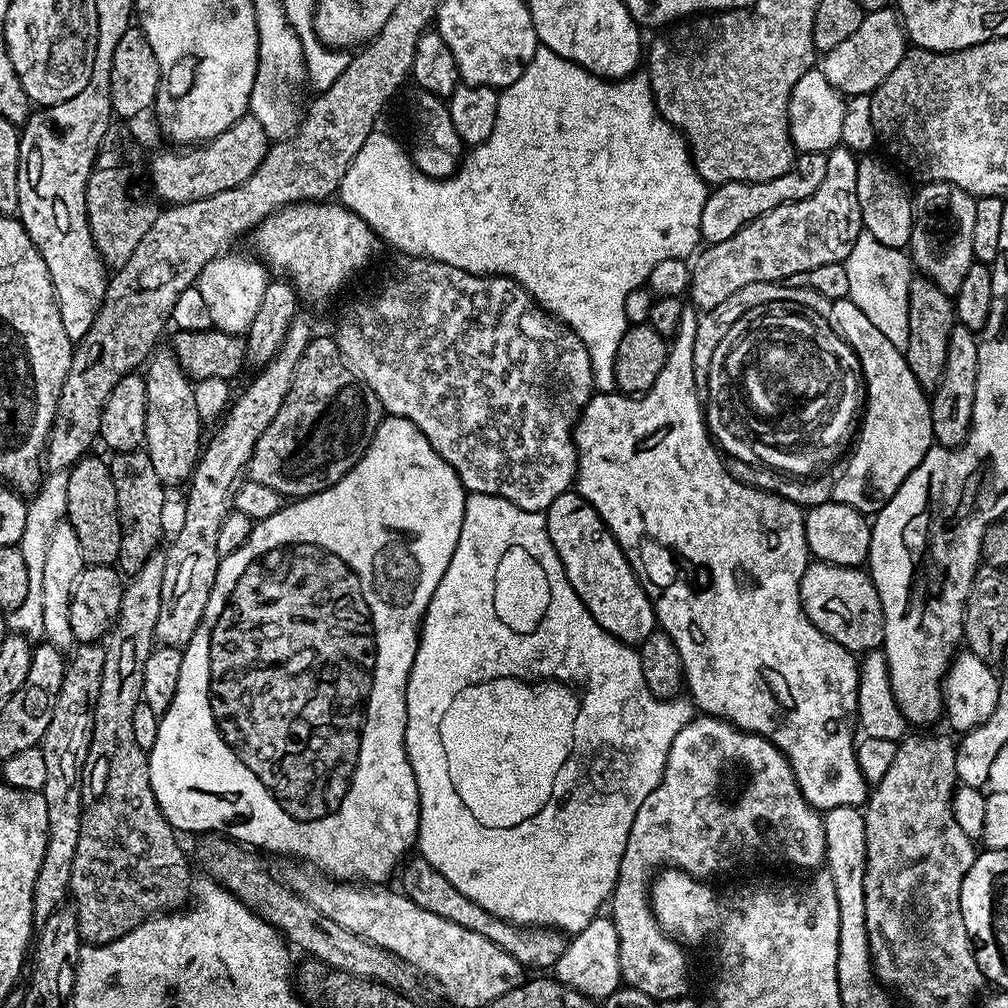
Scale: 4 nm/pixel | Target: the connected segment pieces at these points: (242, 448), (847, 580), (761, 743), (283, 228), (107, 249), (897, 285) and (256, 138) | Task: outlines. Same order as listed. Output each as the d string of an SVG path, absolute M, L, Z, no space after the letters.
M304 314L297 315L296 321L286 330L286 338L274 354L274 358L263 368L258 376L252 380L252 385L245 390L231 403L227 414L219 421L216 434L212 441L203 445L200 460L196 463L195 470L192 471L188 487L188 501L184 504L184 525L176 532L176 537L172 540L172 545L166 548L164 561L166 570L162 574L162 610L158 610L158 626L156 627L156 640L164 646L186 646L192 640L192 635L198 630L202 622L202 614L206 610L206 602L210 602L210 590L214 586L216 571L221 562L218 554L218 532L222 530L222 522L234 510L236 495L242 487L248 475L248 463L252 457L254 446L258 438L262 438L262 430L274 422L274 414L282 410L282 402L292 385L294 374L298 370L298 362L302 354L306 354L306 346L314 338L312 324L304 317Z
M809 563L800 579L800 605L810 623L853 654L875 652L884 642L884 615L878 590L863 567Z
M707 714L697 715L689 724L684 724L682 730L678 730L674 742L670 742L670 754L666 758L664 773L654 790L646 794L642 806L638 806L638 814L634 814L634 826L630 826L630 838L626 838L626 850L622 854L620 869L616 875L616 885L610 897L610 919L614 930L618 930L618 966L620 967L620 979L625 985L634 990L642 990L642 994L651 996L657 1002L679 1000L685 995L688 988L688 956L680 949L681 945L673 940L658 926L658 922L652 913L652 901L650 889L654 877L665 868L680 868L697 878L712 878L719 872L728 872L731 868L740 868L743 864L789 864L792 868L808 868L816 870L825 863L824 847L824 822L821 813L811 808L806 798L801 794L798 782L792 773L792 767L783 752L778 751L765 736L759 736L753 732L746 732L743 728L735 728L726 720L720 720L716 716Z
M339 202L287 204L285 208L267 216L255 229L255 236L255 251L262 257L263 263L273 273L286 274L297 293L301 297L309 296L312 300L324 300L327 296L334 295L355 272L360 272L367 266L368 259L375 254L376 244L378 245L376 231L358 213Z
M113 122L109 124L106 134L102 134L102 142L96 151L96 161L86 186L88 225L100 257L112 270L126 266L138 242L142 242L150 226L154 226L158 211L157 205L152 205L148 200L135 200L128 189L128 183L132 180L131 160L136 156L136 144L124 124L127 123Z
M861 231L854 242L848 259L843 261L846 274L850 277L848 299L874 322L874 326L896 348L903 349L910 338L910 314L908 295L914 275L914 265L904 248L891 248L869 232Z
M250 114L238 118L230 130L218 134L199 146L188 146L175 156L172 152L160 152L152 160L152 188L165 201L165 205L189 204L207 196L218 194L222 190L230 190L254 170L268 154L270 141L262 122Z

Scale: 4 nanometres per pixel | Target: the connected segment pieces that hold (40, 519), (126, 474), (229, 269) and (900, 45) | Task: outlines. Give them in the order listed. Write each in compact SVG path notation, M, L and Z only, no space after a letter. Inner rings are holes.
M56 470L48 475L43 477L40 487L27 501L26 530L22 530L22 538L18 545L22 550L22 558L26 558L26 570L30 574L30 590L26 593L22 606L11 609L7 613L8 624L12 627L9 629L13 633L29 638L35 638L35 636L40 638L44 635L44 627L42 626L42 566L46 563L46 546L50 542L50 534L68 514L66 506L67 471Z
M144 450L115 453L109 459L109 468L114 479L119 528L122 530L117 565L123 575L133 576L140 572L145 562L159 549L164 532L166 486L158 478L154 464Z
M228 255L214 257L200 271L200 277L194 286L202 290L202 298L206 298L212 327L219 332L229 332L238 336L247 333L248 327L254 322L254 314L258 314L258 306L262 306L262 296L266 294L270 272L255 255L252 255L253 257Z
M891 7L882 10L874 10L865 15L862 26L846 38L846 42L841 42L839 46L834 46L822 60L822 71L830 82L845 97L864 96L875 92L876 87L881 84L902 62L906 51L906 37L904 34L904 25L897 13Z

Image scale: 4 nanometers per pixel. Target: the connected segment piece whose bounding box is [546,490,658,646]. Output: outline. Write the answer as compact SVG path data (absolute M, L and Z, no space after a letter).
M569 490L554 498L552 505L546 509L546 519L550 542L566 570L566 578L595 618L596 627L606 629L610 635L620 639L620 643L629 646L638 646L651 632L657 631L656 611L640 585L640 577L634 574L630 562L613 538L612 531L602 522L598 510L594 510L594 506L590 506L590 502L586 502L579 492Z

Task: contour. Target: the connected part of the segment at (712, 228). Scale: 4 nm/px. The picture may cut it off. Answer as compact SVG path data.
M802 152L797 155L789 172L773 180L757 184L722 184L713 187L706 198L706 206L702 206L701 241L705 245L726 242L726 238L734 238L734 234L754 218L783 204L810 198L814 190L822 186L822 178L826 178L827 161L825 153Z

